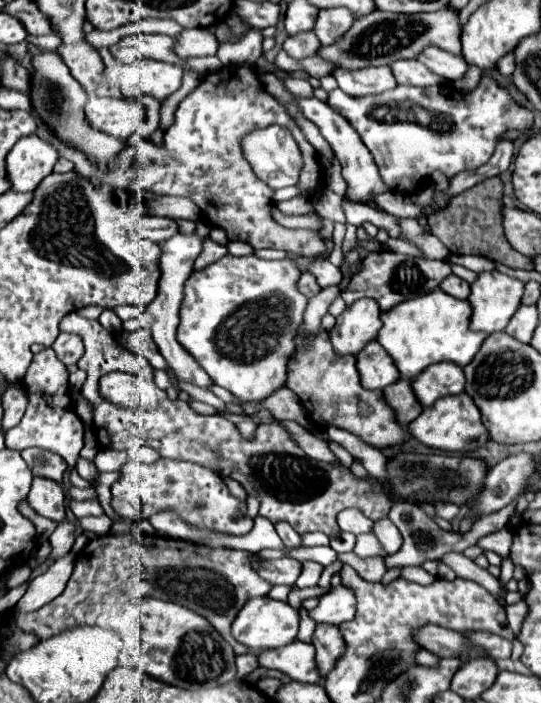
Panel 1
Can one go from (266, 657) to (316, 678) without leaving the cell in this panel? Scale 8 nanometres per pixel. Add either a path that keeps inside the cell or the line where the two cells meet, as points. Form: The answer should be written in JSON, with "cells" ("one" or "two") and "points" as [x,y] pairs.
{"cells":"one","points":[[310,678]]}

